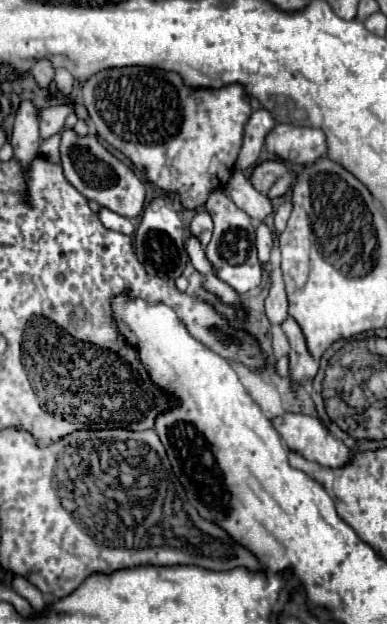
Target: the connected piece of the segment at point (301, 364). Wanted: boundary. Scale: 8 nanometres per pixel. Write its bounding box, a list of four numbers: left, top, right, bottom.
[280,317,318,389]

